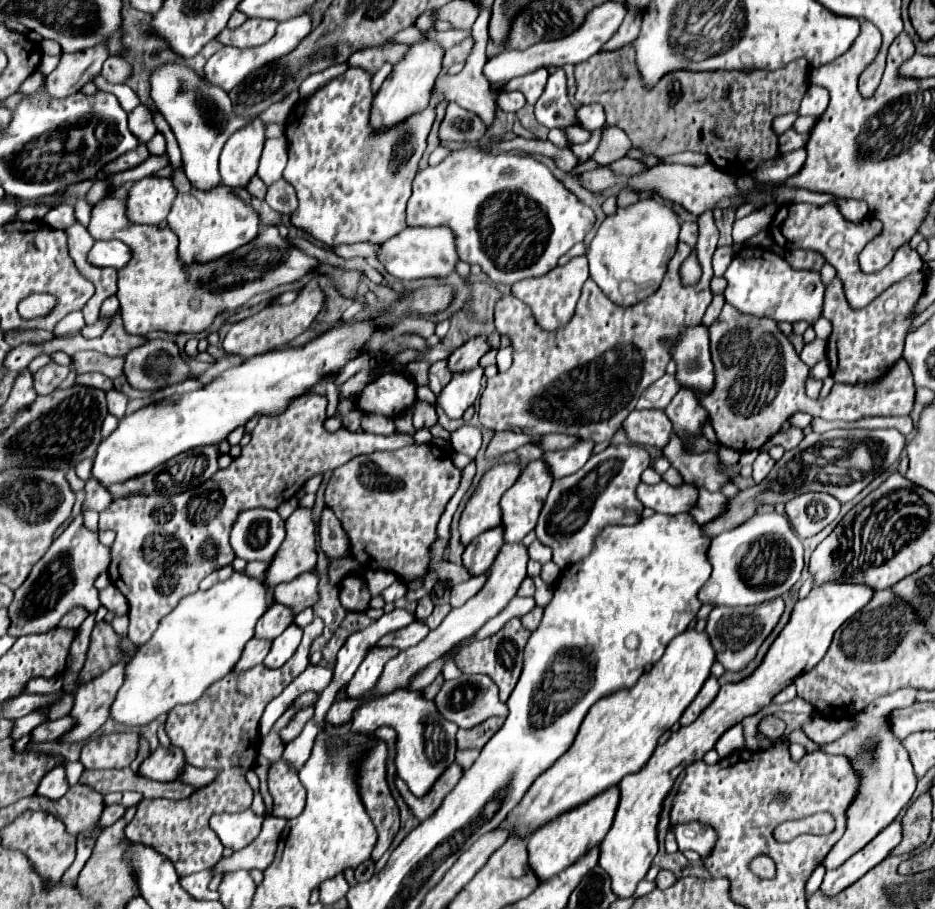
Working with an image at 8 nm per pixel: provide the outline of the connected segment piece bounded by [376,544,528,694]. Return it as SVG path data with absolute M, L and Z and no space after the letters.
M504 544L500 548L492 568L490 568L490 576L488 576L488 582L484 584L484 588L474 598L470 598L464 606L452 608L450 614L442 620L442 624L436 630L430 630L430 634L420 644L400 652L396 658L392 658L388 662L388 666L384 668L384 674L382 674L380 682L378 682L376 692L378 694L388 694L394 688L408 686L412 674L416 674L418 670L426 668L436 658L444 656L460 640L476 634L476 630L480 630L480 626L484 626L484 622L488 622L488 618L494 618L496 614L500 614L500 610L504 610L504 606L510 602L510 598L516 594L518 586L526 578L526 564L528 564L528 550L526 550L524 544Z

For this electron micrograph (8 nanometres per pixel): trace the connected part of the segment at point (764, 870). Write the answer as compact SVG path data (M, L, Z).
M766 854L756 856L756 858L750 862L750 870L752 870L756 876L760 876L760 878L772 878L772 876L776 874L772 858L768 858Z

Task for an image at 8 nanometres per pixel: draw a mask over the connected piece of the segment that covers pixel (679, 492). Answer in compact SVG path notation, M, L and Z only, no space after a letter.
M640 482L636 488L636 496L644 506L660 514L680 514L694 506L698 488L694 484L682 484L680 488L674 488L668 482L660 482L656 486Z

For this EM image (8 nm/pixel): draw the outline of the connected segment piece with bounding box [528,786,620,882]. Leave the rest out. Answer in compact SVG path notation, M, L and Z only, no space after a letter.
M614 786L612 790L606 790L604 794L598 794L596 798L592 798L592 802L578 806L576 810L548 822L548 826L536 830L528 838L528 864L540 882L548 882L554 874L560 874L562 870L572 866L576 860L586 856L592 848L596 848L602 842L602 838L608 834L614 822L618 798L620 798L620 792Z

